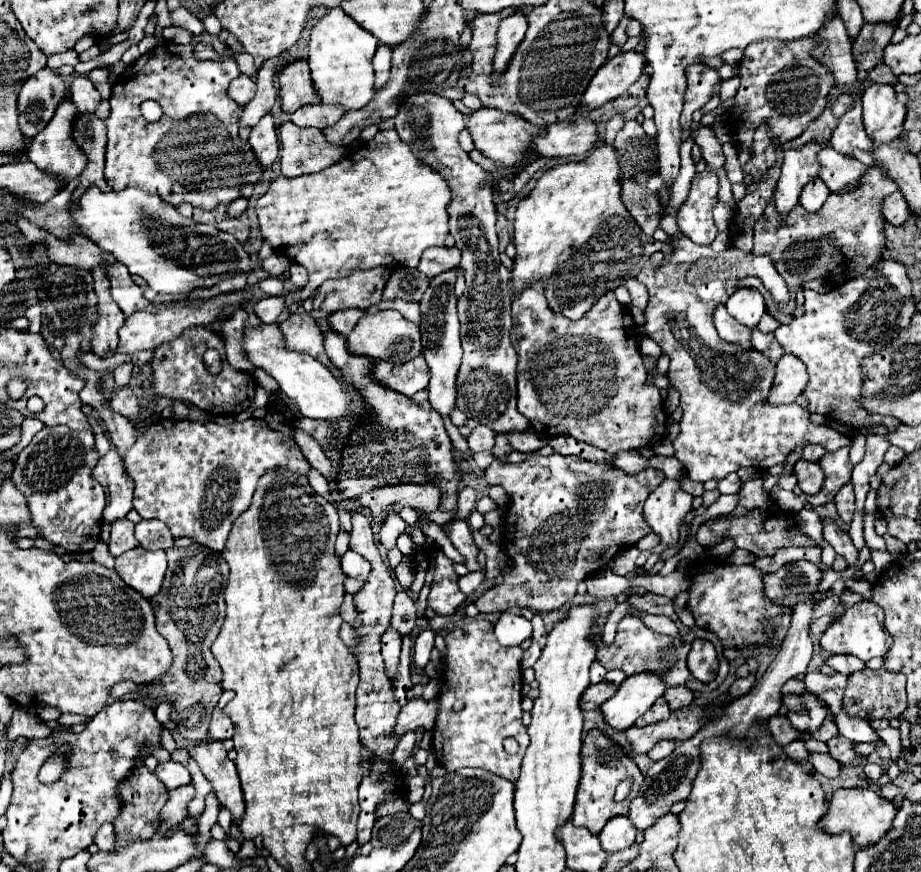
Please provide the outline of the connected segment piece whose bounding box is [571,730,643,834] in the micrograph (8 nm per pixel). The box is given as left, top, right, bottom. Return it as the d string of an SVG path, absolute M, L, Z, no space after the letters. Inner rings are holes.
M591 730L583 738L583 748L581 748L581 782L577 788L577 800L575 800L575 810L571 816L571 822L575 826L585 826L593 834L599 834L607 820L613 816L625 816L629 810L629 798L633 798L639 792L639 786L643 782L643 774L635 766L631 758L623 754L619 746L615 746L607 736L603 736L599 730ZM629 778L631 780L631 792L623 802L615 802L615 788L621 780Z

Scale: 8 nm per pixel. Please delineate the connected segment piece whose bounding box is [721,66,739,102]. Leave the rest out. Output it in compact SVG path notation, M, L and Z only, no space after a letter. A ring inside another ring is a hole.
M735 66L733 78L729 78L727 82L723 82L723 86L721 86L721 102L723 102L723 100L733 98L733 96L735 96L735 92L737 92L737 88L739 88L739 68Z

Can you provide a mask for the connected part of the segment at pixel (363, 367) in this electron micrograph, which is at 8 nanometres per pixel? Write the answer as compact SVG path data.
M327 330L325 352L333 366L339 368L343 380L359 390L367 410L373 414L359 420L343 444L343 458L335 476L343 500L357 498L359 494L381 486L433 482L441 490L439 510L455 510L459 494L457 486L463 474L457 470L453 444L445 432L443 418L429 404L427 390L421 390L415 396L399 396L399 392L391 392L391 388L379 388L379 384L371 380L371 368L375 368L373 360L353 356L345 348L345 338L333 330Z

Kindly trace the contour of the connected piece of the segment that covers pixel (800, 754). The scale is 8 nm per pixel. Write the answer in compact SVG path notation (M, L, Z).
M795 740L795 742L787 744L787 746L785 746L785 754L791 756L793 760L799 760L799 762L803 762L803 760L809 758L809 750L805 748L803 740Z

